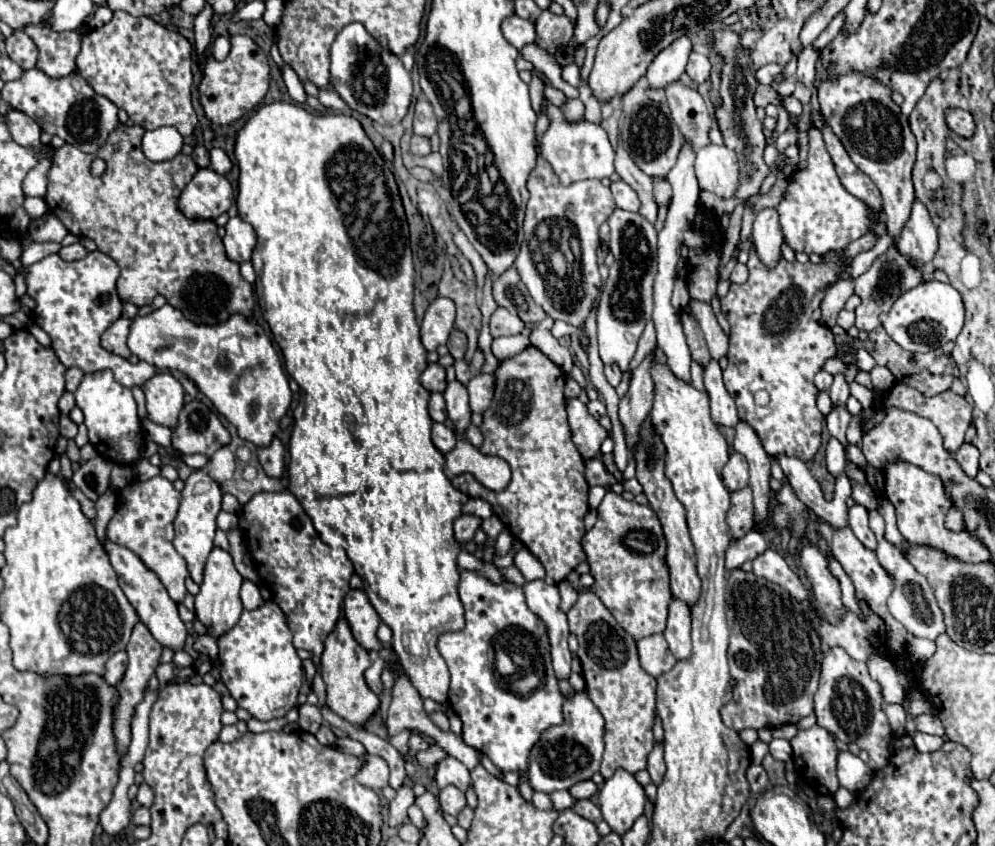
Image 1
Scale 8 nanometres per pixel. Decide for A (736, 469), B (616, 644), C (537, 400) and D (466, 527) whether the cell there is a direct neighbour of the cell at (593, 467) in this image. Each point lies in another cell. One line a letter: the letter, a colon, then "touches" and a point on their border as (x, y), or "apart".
A: apart
B: apart
C: touches (584, 475)
D: apart

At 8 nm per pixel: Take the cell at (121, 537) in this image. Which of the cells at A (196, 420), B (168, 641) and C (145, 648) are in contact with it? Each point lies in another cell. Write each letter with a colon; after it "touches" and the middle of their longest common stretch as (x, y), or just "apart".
A: apart
B: touches (144, 565)
C: apart

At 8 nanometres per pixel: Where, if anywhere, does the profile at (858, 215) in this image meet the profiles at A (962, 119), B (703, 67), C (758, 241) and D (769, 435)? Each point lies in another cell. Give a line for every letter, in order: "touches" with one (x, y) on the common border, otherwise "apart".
A: apart
B: apart
C: touches (778, 224)
D: touches (848, 245)

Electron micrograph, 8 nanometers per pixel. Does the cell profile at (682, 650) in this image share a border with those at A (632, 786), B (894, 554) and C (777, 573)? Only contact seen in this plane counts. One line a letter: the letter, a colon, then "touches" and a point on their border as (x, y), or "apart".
A: apart
B: apart
C: apart

